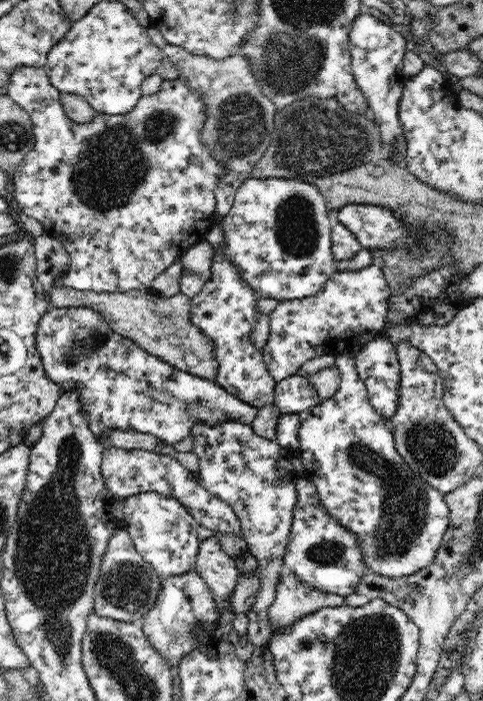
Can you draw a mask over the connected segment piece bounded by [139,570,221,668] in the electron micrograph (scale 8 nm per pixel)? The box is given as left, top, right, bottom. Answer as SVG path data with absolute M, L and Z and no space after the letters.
M192 570L180 576L161 578L161 592L156 604L139 622L150 647L160 652L171 668L179 667L189 652L214 638L213 633L208 636L197 634L197 625L210 627L216 625L220 618L221 614L217 611L209 586L195 570Z

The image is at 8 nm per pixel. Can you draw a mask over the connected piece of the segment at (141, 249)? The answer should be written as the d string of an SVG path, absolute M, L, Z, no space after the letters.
M18 66L10 74L7 95L16 101L30 116L35 135L35 146L31 152L26 154L19 167L16 168L14 177L14 194L16 202L21 211L32 220L36 219L42 223L46 235L59 240L62 247L70 256L68 271L63 275L55 277L56 285L74 288L80 291L111 292L120 293L133 290L151 290L152 281L167 268L174 264L188 249L196 244L206 241L208 230L213 226L216 216L215 191L224 174L228 174L227 168L210 155L210 151L200 143L200 135L204 122L208 117L208 110L202 102L200 95L183 83L181 78L164 80L161 87L151 95L140 97L131 112L124 115L110 115L98 113L92 121L76 123L63 111L60 102L61 92L52 86L45 67Z

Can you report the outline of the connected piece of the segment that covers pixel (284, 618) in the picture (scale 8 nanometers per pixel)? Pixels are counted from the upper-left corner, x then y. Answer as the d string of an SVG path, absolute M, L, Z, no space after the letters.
M282 570L276 583L274 604L268 608L268 623L272 633L282 633L303 616L315 614L322 608L340 607L346 604L344 596L308 590L294 573Z

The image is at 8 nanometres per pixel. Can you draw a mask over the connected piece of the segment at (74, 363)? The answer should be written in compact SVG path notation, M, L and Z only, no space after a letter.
M51 307L38 323L35 345L46 376L64 392L78 391L89 429L103 444L112 430L135 430L173 445L188 436L196 421L215 425L238 420L250 425L260 410L238 400L216 382L194 376L148 353L114 331L91 308Z

